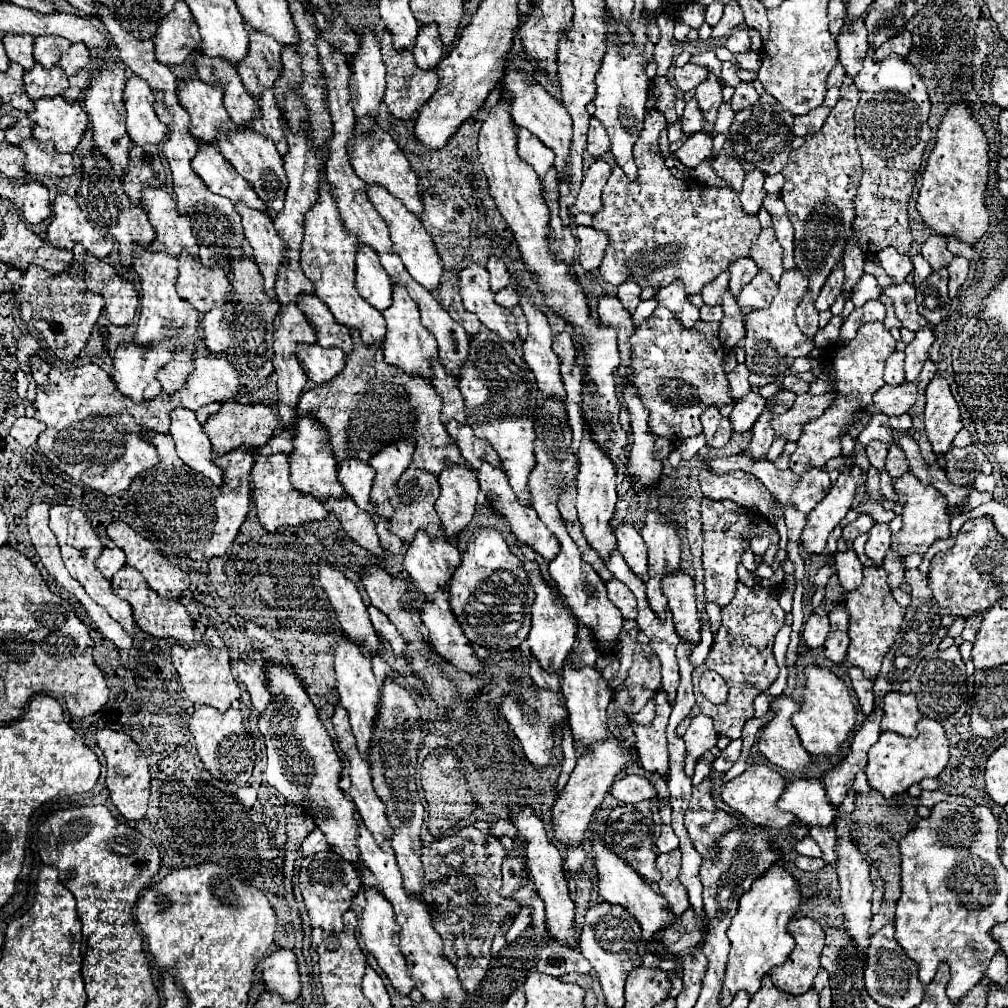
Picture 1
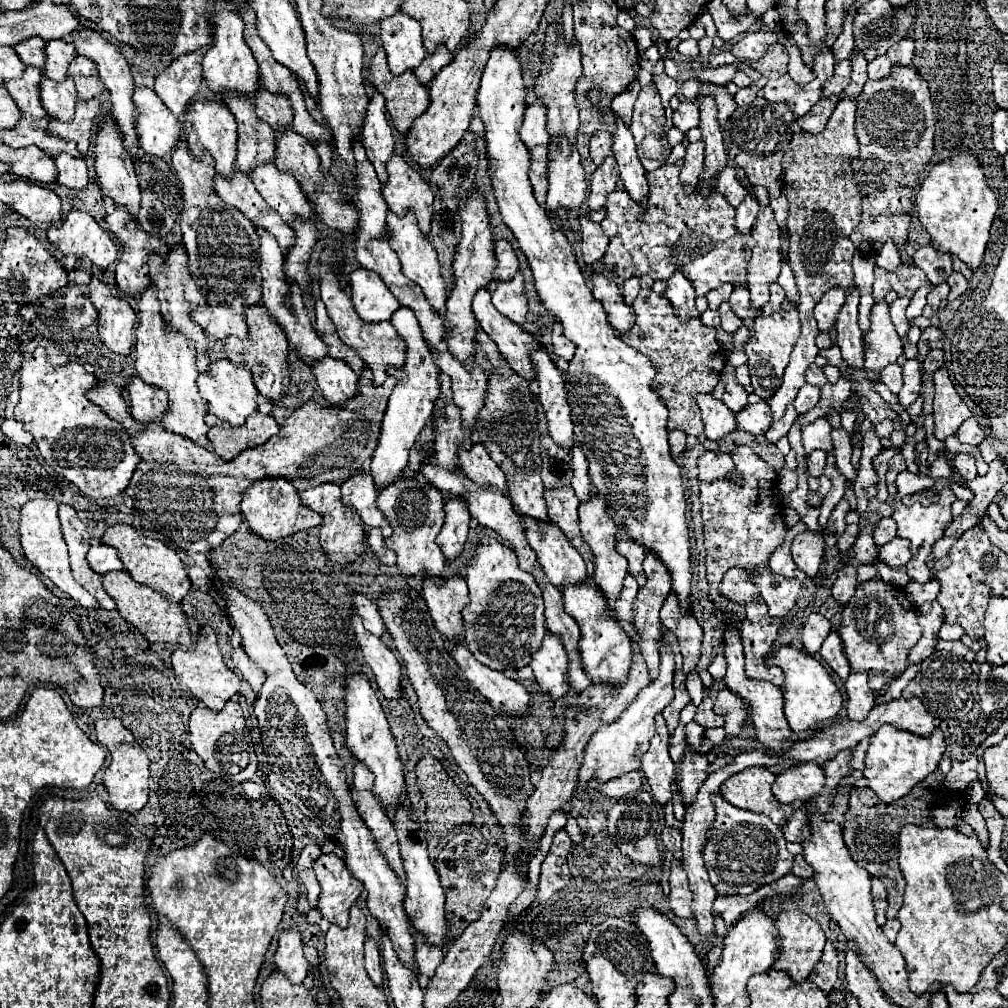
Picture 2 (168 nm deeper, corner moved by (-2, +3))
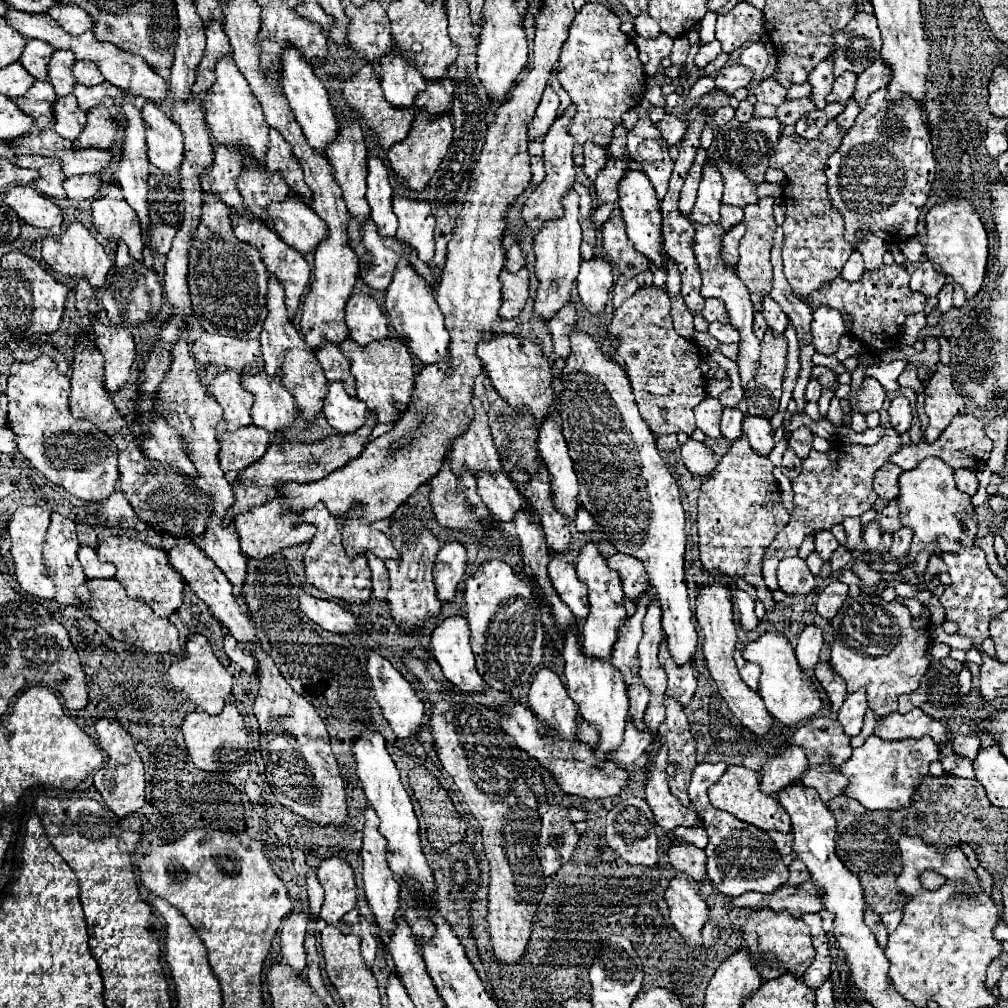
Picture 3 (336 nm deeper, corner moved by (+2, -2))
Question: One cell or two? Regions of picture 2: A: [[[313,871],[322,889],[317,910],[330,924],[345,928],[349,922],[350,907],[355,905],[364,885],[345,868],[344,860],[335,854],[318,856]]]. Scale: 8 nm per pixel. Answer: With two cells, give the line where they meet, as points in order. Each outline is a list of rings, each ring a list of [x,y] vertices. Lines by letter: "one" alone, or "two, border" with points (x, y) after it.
A: one

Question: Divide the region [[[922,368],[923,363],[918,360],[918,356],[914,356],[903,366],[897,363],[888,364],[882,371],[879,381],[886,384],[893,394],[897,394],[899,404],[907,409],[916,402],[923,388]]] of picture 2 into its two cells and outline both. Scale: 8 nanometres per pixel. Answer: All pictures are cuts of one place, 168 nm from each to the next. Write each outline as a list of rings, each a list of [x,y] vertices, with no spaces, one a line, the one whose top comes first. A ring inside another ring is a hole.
[[[918,356],[910,358],[902,366],[903,387],[900,389],[900,392],[897,393],[897,398],[899,404],[905,409],[909,408],[913,402],[916,402],[916,398],[918,398],[920,390],[923,388],[922,368],[923,363],[918,360]]]
[[[897,363],[888,364],[888,366],[884,368],[884,371],[882,371],[882,375],[879,381],[883,384],[886,384],[889,390],[891,390],[893,394],[896,395],[903,387],[902,366]]]

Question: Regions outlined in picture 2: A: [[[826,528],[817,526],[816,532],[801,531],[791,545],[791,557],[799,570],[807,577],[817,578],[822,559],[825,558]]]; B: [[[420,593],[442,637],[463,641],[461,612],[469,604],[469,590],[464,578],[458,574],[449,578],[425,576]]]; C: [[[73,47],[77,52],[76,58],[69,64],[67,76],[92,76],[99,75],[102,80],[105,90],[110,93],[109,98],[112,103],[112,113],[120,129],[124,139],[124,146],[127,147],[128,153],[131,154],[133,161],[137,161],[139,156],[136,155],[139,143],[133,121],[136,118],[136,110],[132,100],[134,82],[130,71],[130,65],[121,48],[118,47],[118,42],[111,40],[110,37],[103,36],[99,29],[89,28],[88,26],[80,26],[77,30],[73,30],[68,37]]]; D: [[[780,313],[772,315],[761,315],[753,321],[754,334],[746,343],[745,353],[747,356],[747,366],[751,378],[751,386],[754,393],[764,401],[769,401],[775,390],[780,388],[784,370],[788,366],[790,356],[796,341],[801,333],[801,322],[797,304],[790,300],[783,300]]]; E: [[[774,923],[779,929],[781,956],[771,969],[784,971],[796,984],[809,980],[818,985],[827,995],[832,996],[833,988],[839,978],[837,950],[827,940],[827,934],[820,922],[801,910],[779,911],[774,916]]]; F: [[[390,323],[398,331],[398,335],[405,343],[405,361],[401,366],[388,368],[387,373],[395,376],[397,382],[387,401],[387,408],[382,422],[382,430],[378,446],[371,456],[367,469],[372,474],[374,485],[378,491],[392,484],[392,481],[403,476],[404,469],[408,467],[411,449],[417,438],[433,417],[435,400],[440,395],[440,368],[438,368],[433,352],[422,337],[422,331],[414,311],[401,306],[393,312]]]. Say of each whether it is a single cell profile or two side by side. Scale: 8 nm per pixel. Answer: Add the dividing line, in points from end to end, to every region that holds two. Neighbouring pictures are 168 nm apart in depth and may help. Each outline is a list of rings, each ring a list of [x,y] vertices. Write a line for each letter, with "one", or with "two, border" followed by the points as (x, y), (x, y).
A: one
B: one
C: two, border (77, 55), (89, 57), (96, 64), (97, 74)
D: one
E: two, border (827, 940), (823, 945), (821, 958), (809, 973), (809, 978)
F: one

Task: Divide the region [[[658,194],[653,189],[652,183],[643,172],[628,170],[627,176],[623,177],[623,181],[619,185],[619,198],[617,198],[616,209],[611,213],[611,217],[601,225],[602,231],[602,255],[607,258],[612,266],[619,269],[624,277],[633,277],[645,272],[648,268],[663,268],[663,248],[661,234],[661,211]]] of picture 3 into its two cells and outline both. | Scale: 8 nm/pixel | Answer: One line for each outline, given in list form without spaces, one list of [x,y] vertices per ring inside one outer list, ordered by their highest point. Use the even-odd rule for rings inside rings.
[[[628,170],[627,176],[619,185],[619,198],[617,198],[616,209],[621,212],[625,224],[625,232],[634,244],[638,252],[642,253],[655,268],[663,268],[663,248],[661,234],[661,211],[658,194],[653,189],[652,183],[643,172]]]
[[[618,209],[601,225],[602,255],[612,266],[619,269],[624,277],[633,277],[651,267],[649,261],[638,252],[625,232],[624,220]]]

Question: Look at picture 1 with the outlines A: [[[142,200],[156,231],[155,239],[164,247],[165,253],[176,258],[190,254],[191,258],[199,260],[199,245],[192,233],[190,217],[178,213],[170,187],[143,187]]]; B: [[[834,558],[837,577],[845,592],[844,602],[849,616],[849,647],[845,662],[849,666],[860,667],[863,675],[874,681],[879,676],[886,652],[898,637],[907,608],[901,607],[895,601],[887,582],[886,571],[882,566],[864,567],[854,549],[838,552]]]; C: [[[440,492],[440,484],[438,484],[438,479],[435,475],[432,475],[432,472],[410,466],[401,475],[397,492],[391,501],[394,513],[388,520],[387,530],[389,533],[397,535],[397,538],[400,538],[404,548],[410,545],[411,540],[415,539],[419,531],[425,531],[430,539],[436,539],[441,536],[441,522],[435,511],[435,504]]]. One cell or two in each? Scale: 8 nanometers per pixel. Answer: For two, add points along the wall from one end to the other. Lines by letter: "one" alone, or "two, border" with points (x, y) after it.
A: one
B: two, border (864, 567), (861, 583), (845, 592)
C: one

